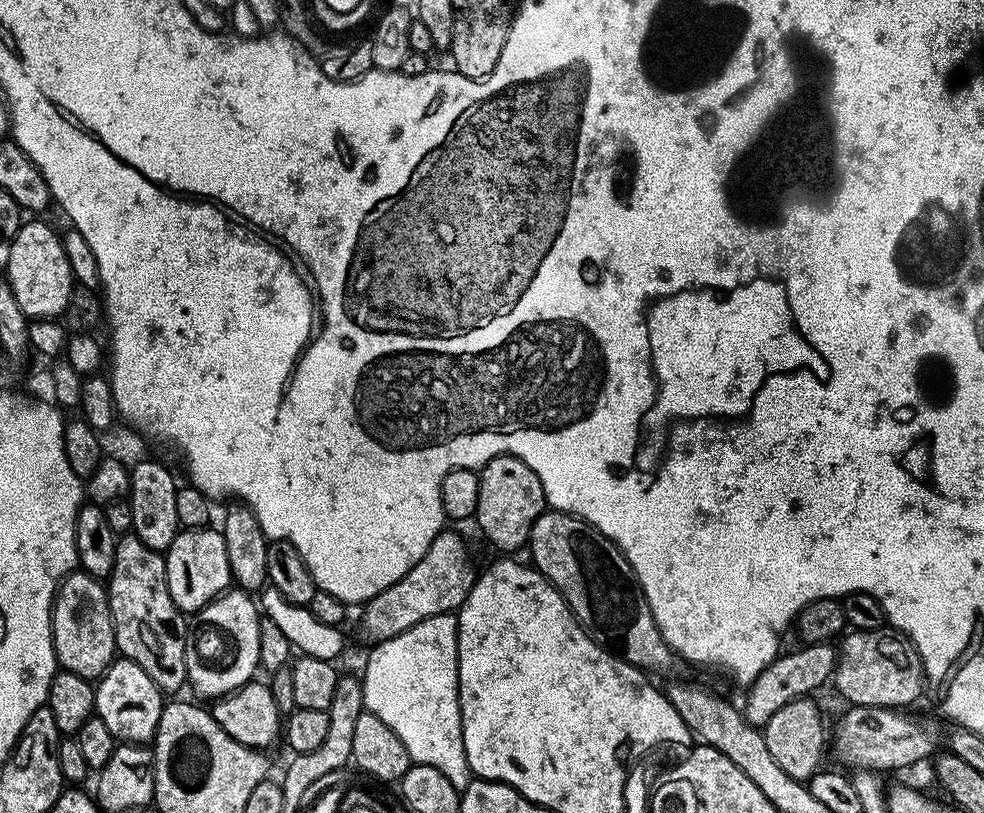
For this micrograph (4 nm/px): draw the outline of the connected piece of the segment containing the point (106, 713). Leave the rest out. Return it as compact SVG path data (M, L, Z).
M117 658L100 677L95 685L96 710L95 715L106 722L110 734L116 736L117 741L130 744L147 745L158 730L158 718L162 718L162 710L166 703L160 687L133 660Z

